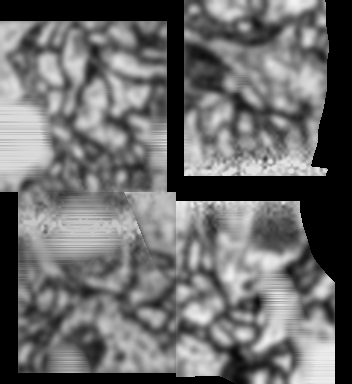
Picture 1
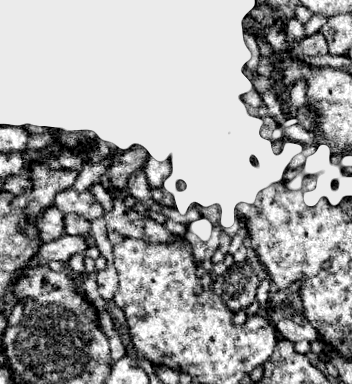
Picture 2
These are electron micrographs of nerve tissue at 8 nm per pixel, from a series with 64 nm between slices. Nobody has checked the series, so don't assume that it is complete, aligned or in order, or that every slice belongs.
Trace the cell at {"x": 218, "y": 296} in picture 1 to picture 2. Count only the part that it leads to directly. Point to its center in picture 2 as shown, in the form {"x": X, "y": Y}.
{"x": 127, "y": 378}

